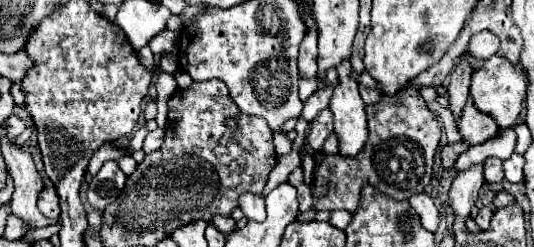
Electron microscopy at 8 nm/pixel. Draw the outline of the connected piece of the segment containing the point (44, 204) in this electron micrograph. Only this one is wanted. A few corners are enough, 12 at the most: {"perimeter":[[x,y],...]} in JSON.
{"perimeter":[[43,188],[37,200],[39,212],[59,220],[59,196],[55,188]]}

